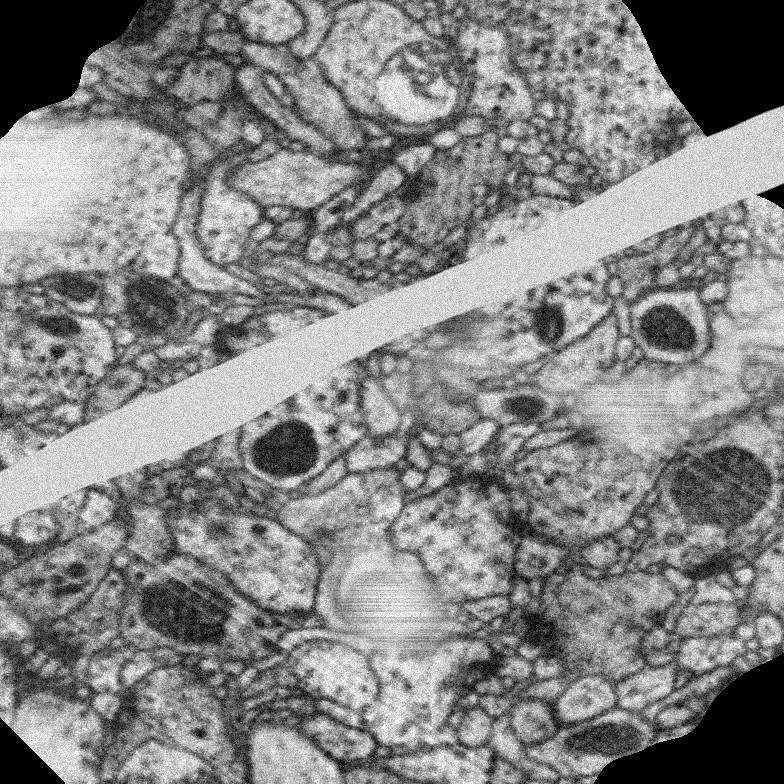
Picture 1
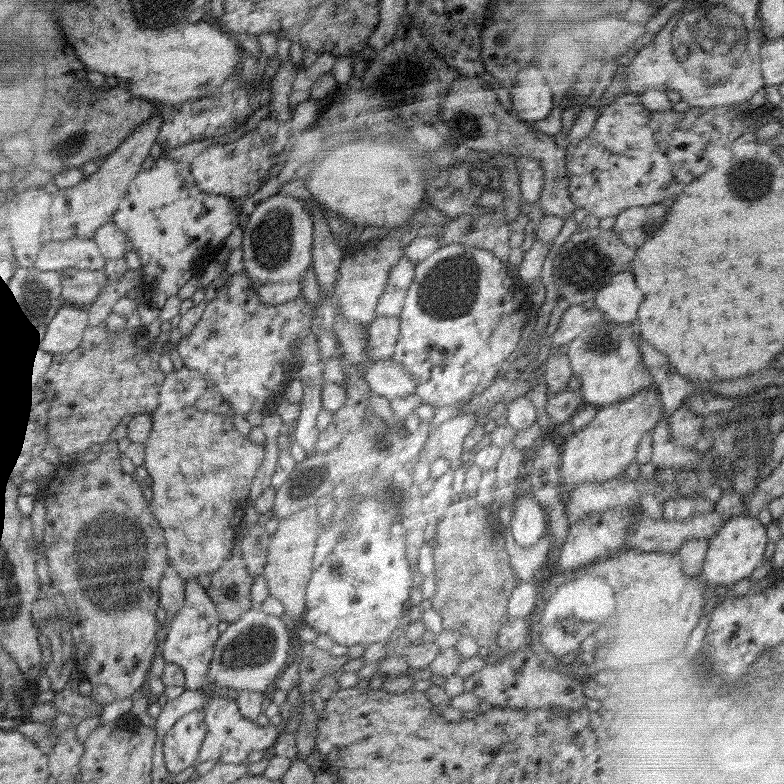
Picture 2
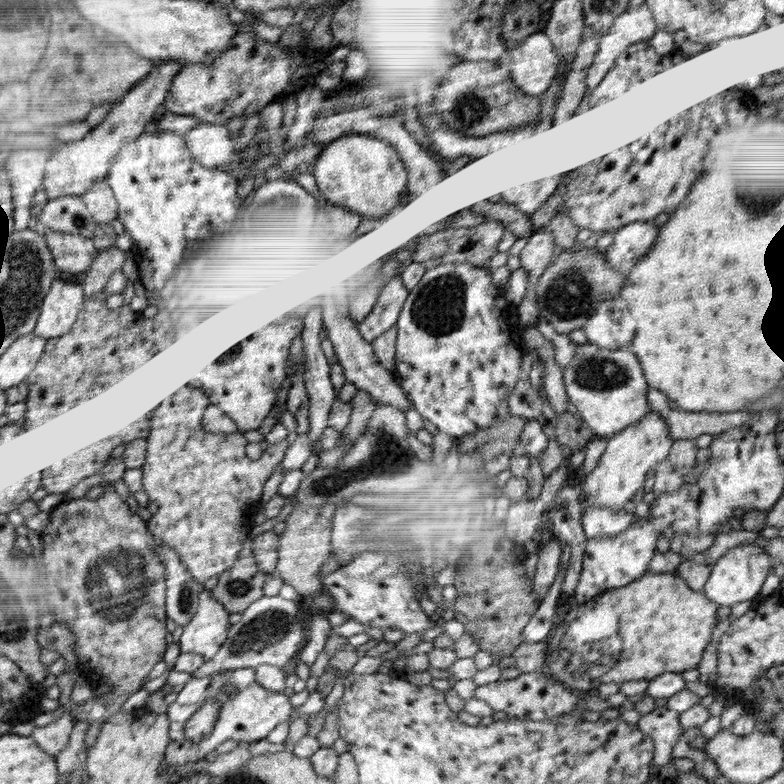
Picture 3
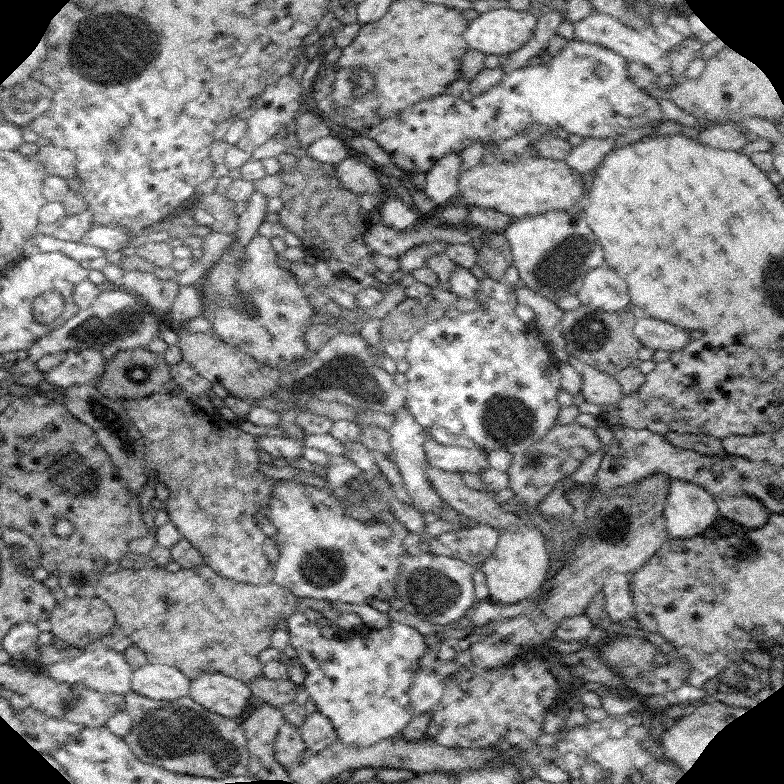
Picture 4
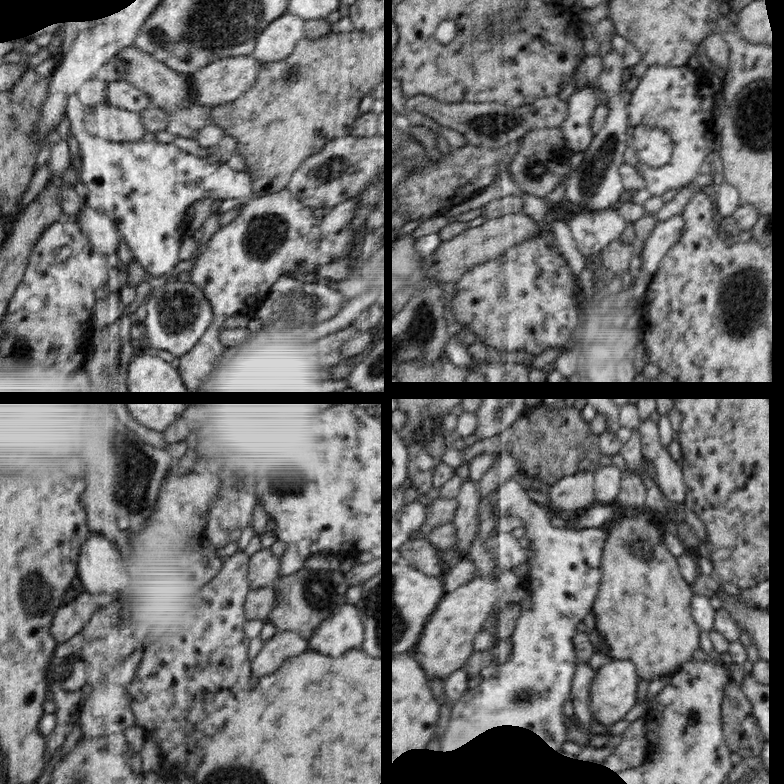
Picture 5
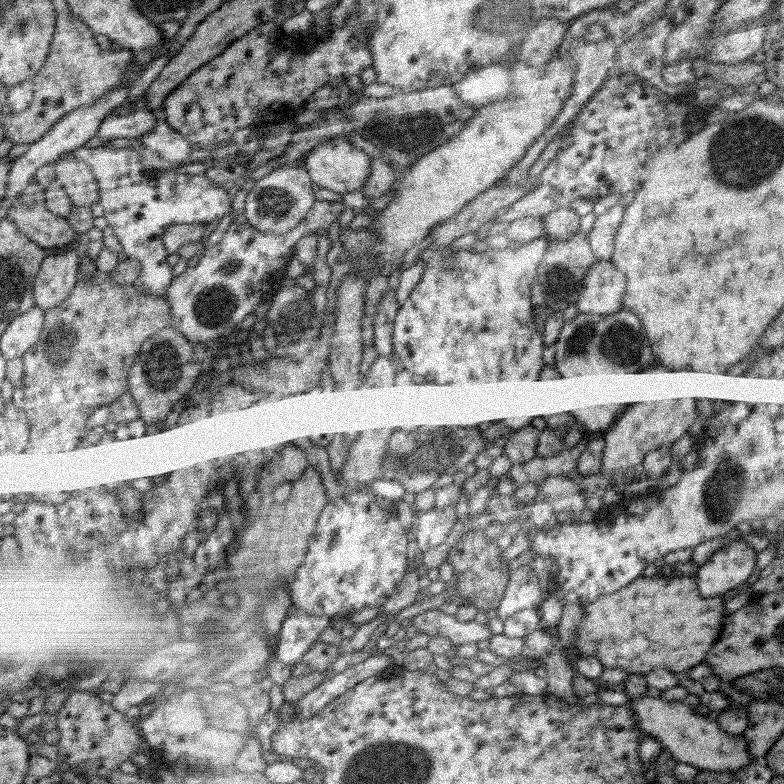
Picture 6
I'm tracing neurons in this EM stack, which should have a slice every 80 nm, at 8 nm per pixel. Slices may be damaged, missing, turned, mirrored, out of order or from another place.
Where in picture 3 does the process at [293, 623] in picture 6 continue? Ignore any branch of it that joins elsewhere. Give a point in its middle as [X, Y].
[318, 627]

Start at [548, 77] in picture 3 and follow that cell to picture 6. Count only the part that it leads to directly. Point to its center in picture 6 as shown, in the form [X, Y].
[489, 85]

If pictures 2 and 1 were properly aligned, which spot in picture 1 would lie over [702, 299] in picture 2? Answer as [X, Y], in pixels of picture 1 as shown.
[111, 203]

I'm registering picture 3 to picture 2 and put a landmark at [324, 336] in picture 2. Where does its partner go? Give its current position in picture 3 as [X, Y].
[330, 352]

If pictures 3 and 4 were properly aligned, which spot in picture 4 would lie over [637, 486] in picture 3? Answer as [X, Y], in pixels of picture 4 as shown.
[496, 161]

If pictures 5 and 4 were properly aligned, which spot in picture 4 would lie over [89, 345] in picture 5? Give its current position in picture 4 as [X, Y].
[517, 652]

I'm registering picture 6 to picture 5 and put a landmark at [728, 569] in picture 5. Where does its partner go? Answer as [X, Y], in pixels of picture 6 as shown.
[626, 719]

